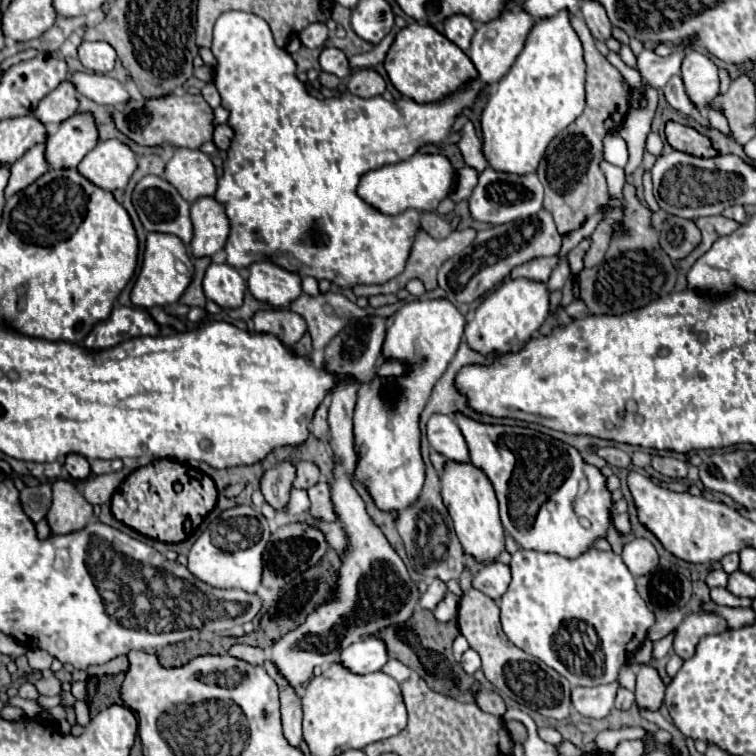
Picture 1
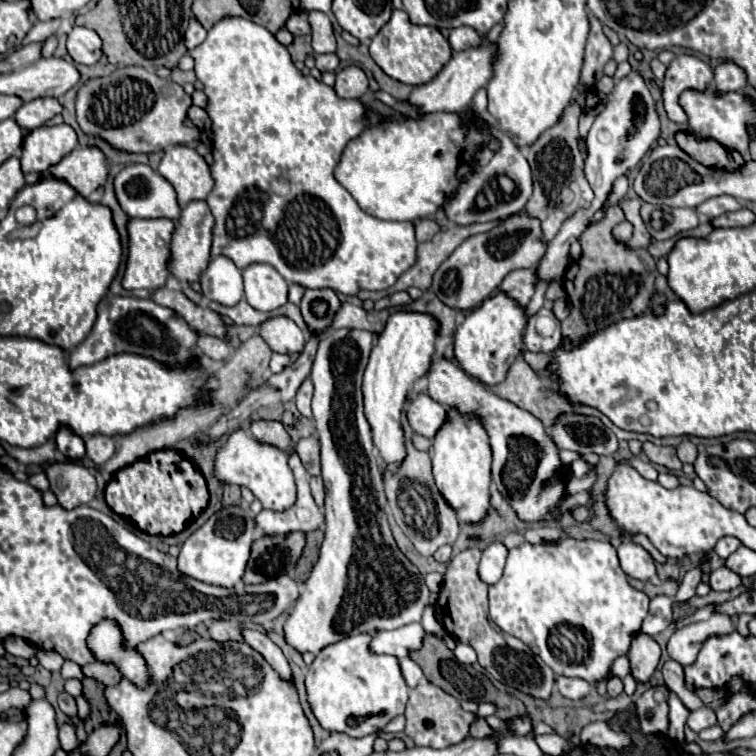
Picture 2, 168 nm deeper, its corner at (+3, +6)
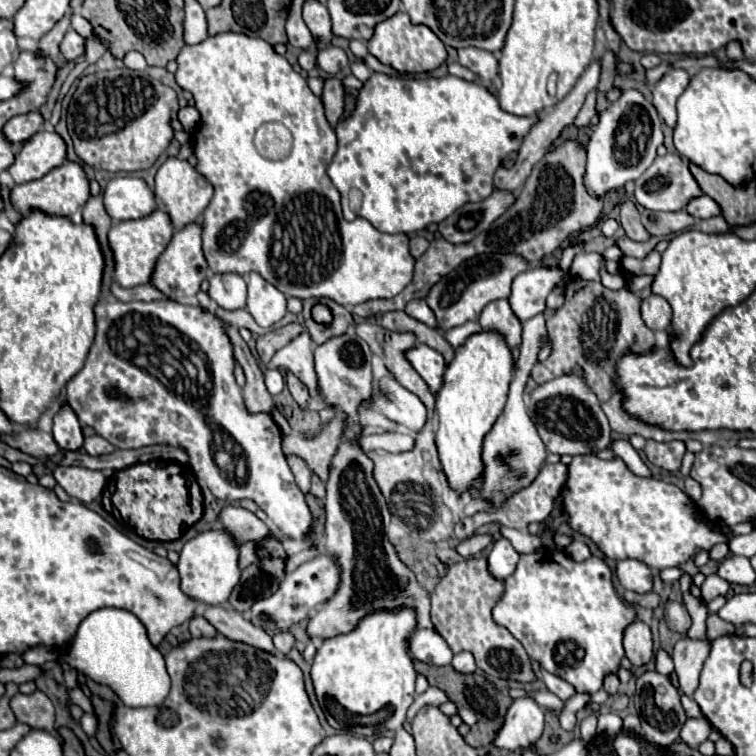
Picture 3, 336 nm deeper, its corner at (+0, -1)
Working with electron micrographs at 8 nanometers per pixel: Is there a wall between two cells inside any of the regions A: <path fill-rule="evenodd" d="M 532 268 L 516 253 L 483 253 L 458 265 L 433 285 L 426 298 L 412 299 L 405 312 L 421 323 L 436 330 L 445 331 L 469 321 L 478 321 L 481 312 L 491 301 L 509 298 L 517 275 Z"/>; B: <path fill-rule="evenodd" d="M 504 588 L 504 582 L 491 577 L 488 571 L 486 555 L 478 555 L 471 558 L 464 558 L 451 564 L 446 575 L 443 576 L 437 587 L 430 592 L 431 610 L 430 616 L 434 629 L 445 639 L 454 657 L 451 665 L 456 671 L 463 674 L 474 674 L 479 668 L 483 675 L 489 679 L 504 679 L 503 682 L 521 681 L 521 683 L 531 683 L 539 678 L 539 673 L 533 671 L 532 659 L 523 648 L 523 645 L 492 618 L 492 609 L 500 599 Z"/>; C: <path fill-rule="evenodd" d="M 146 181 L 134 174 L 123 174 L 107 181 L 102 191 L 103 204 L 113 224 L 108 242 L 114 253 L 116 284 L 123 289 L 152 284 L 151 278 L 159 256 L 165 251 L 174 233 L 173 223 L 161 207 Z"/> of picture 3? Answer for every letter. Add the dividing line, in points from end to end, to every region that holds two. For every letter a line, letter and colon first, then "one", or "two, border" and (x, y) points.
A: two, border (426, 298), (426, 303), (434, 313), (435, 321), (440, 329)
B: two, border (454, 654), (460, 651), (470, 652), (477, 668)
C: two, border (160, 207), (146, 216), (113, 223)

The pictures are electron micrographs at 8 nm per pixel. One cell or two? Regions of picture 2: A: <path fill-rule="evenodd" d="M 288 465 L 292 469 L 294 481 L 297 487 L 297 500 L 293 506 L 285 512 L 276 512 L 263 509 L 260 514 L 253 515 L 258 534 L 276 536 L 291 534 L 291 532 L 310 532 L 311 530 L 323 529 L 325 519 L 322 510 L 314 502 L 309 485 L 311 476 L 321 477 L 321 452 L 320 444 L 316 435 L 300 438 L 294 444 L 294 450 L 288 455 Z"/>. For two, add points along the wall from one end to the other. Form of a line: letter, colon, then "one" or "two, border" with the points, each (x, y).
A: two, border (294, 449), (303, 468), (311, 475)

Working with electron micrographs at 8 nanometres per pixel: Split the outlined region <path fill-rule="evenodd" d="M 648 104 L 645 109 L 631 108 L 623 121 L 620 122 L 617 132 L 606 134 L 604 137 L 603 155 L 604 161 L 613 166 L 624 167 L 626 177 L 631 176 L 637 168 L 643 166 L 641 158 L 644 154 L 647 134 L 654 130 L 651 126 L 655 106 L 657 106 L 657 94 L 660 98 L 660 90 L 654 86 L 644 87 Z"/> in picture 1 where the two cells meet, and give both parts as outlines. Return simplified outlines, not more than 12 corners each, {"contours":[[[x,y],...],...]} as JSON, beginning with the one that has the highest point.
{"contours":[[[646,85],[645,109],[631,108],[617,131],[625,140],[626,177],[643,166],[660,90]],[[618,132],[606,134],[604,161],[625,167],[627,146]]]}

